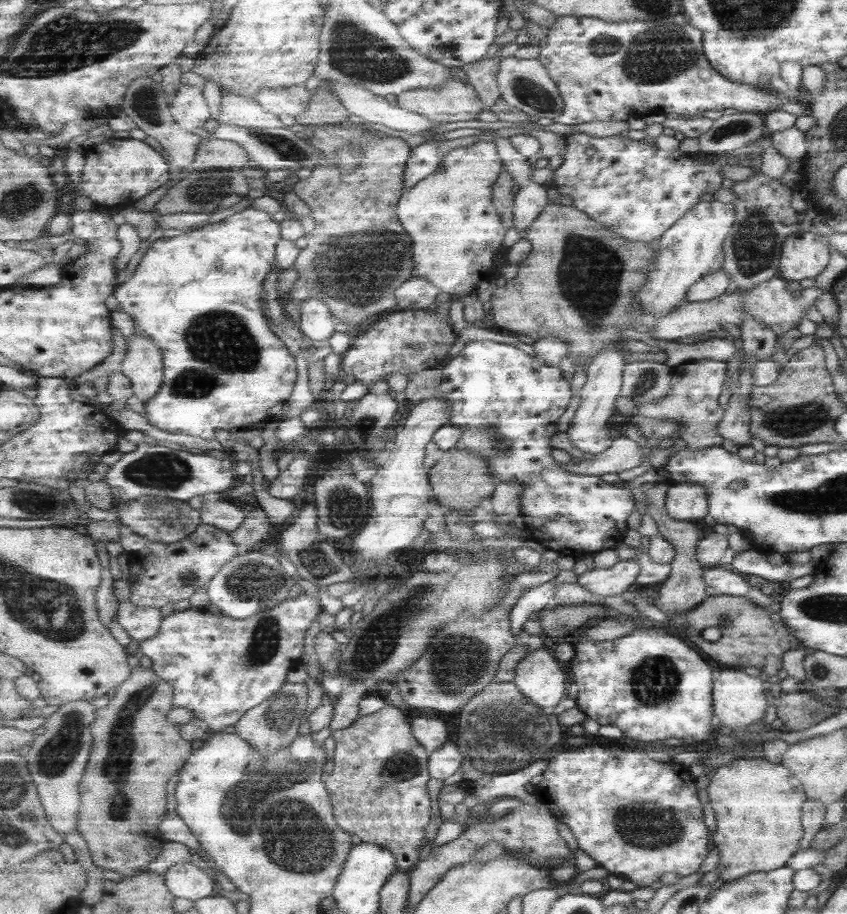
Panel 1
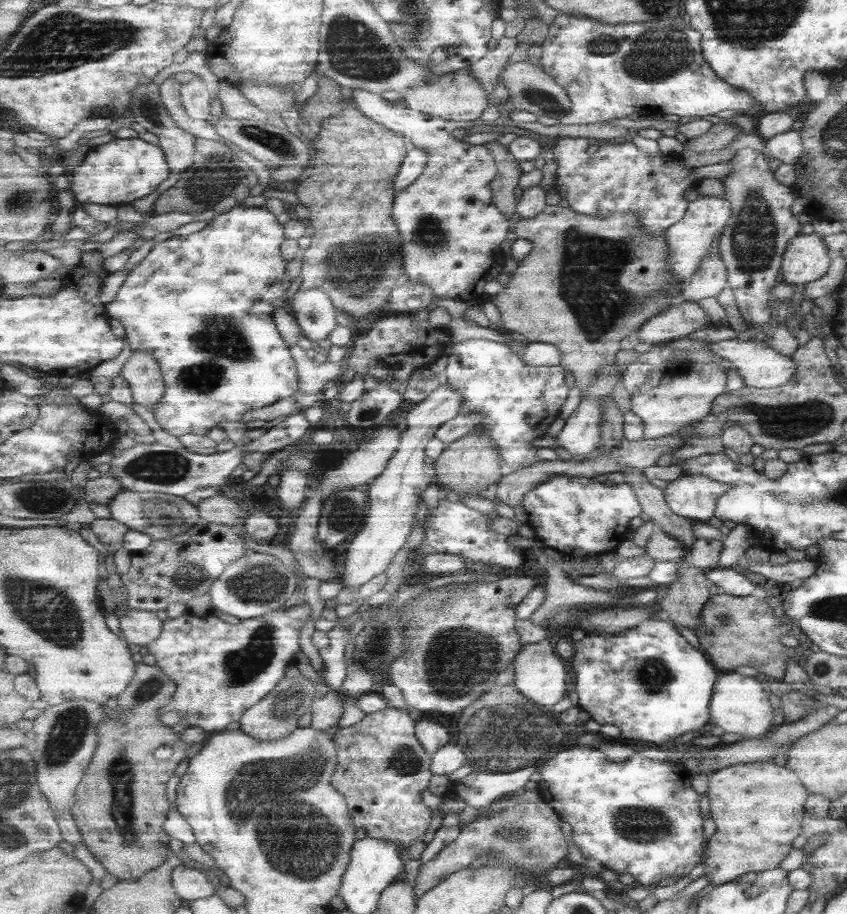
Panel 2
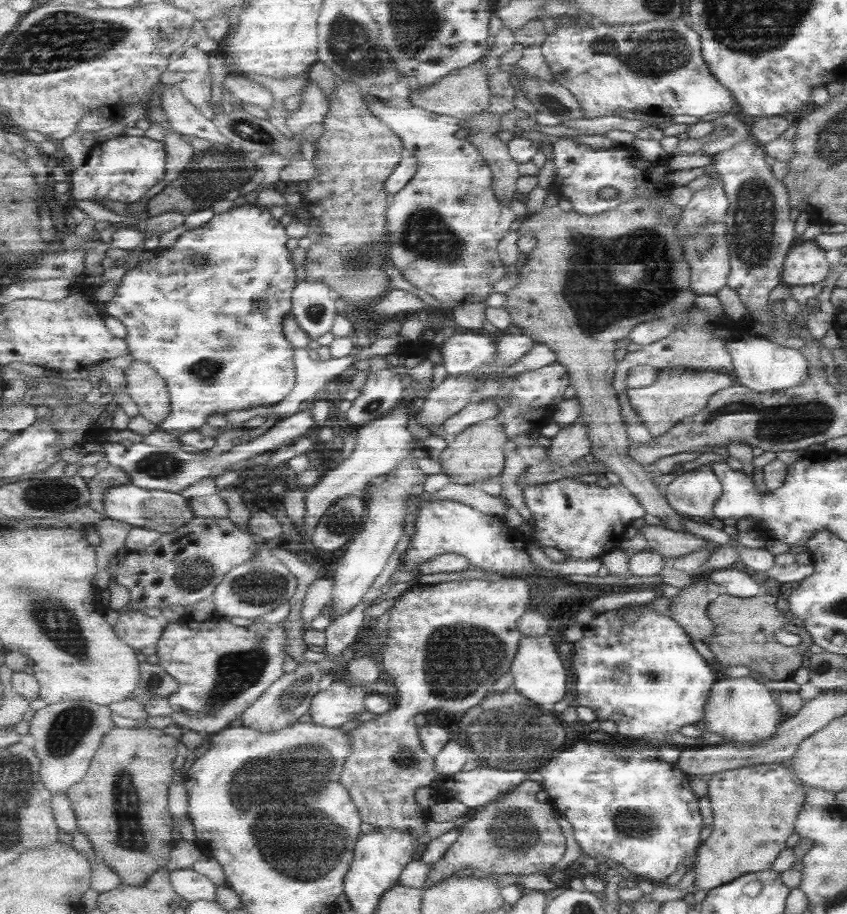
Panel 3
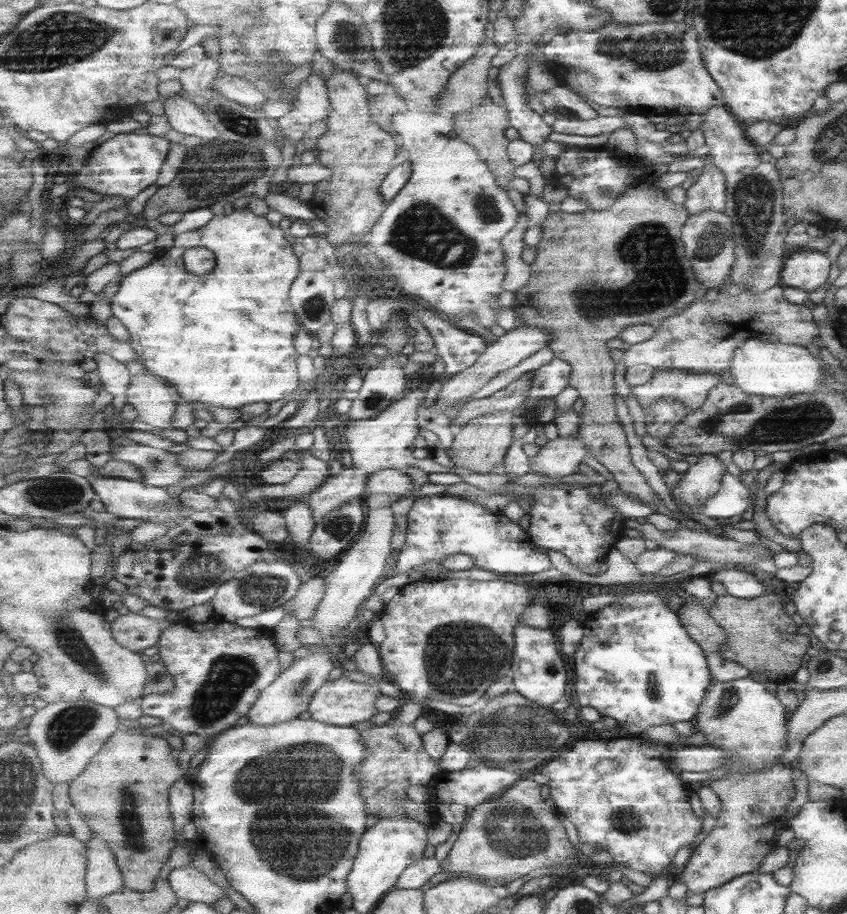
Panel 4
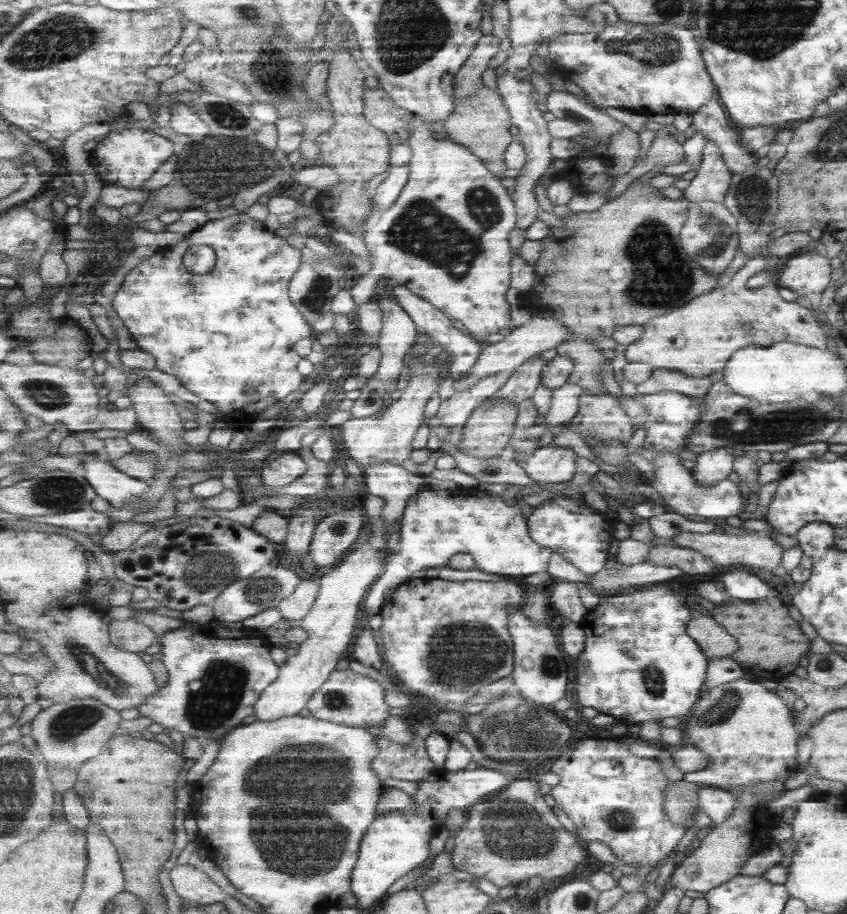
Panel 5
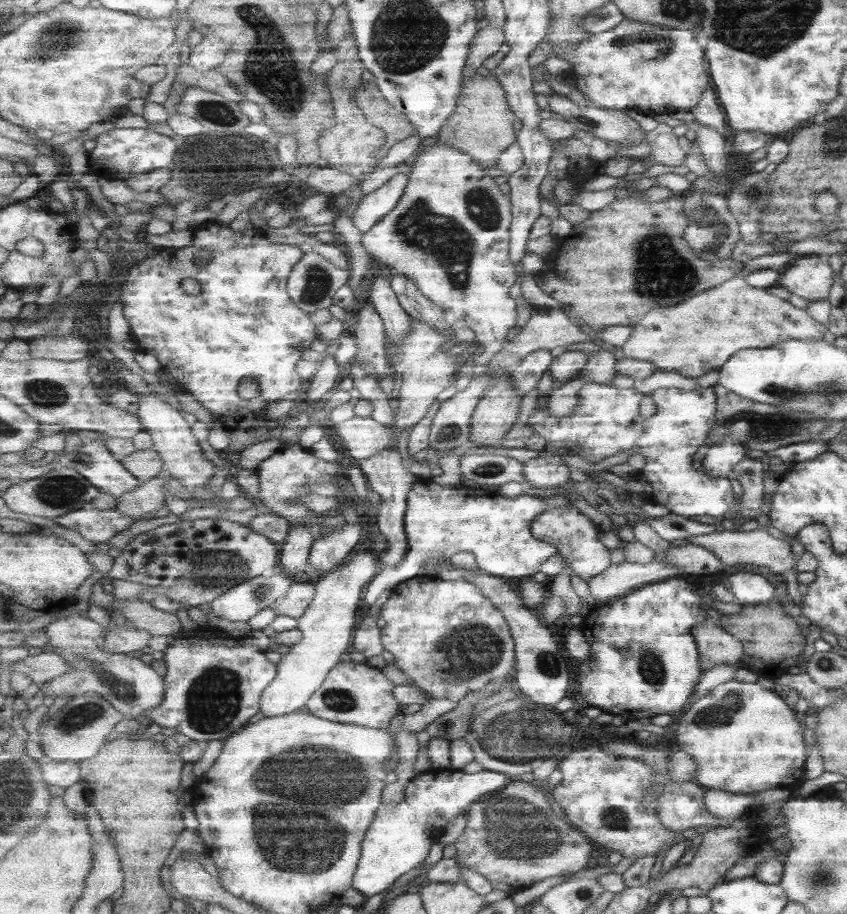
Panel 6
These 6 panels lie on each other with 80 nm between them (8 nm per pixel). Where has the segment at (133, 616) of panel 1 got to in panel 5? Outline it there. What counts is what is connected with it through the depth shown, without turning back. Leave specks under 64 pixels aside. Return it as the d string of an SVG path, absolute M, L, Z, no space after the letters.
M134 617L125 620L113 620L110 625L110 639L115 648L127 652L143 654L151 644L158 642L159 636Z

